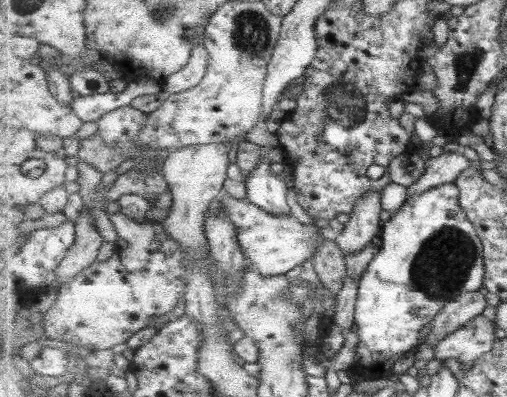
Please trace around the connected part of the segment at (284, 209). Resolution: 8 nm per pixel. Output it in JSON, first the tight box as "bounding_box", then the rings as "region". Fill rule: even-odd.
{"bounding_box":[246,155,291,216],"region":[[[263,155],[259,168],[251,171],[246,189],[247,200],[255,206],[275,216],[283,216],[283,214],[289,216],[291,208],[287,204],[288,186],[271,170],[271,160],[267,156]]]}

